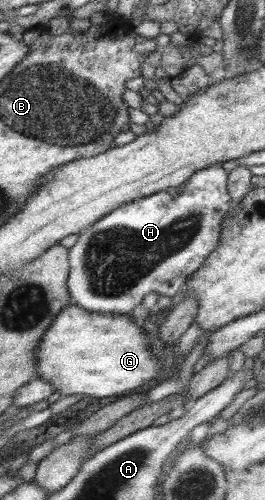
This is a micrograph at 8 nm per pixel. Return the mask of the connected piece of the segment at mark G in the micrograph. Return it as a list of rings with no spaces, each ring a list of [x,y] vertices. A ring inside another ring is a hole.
[[[68,304],[56,316],[54,320],[47,326],[47,329],[43,332],[44,336],[40,338],[40,344],[38,344],[38,350],[36,350],[36,364],[35,374],[32,375],[31,380],[36,377],[42,379],[44,382],[52,385],[53,392],[58,392],[61,396],[76,395],[76,396],[92,396],[92,398],[106,398],[106,396],[124,395],[141,390],[141,388],[150,386],[150,379],[154,378],[160,371],[160,364],[151,354],[150,346],[148,345],[148,338],[141,327],[134,324],[134,321],[130,319],[128,314],[108,314],[107,312],[88,312],[83,308],[77,307],[74,304]]]

